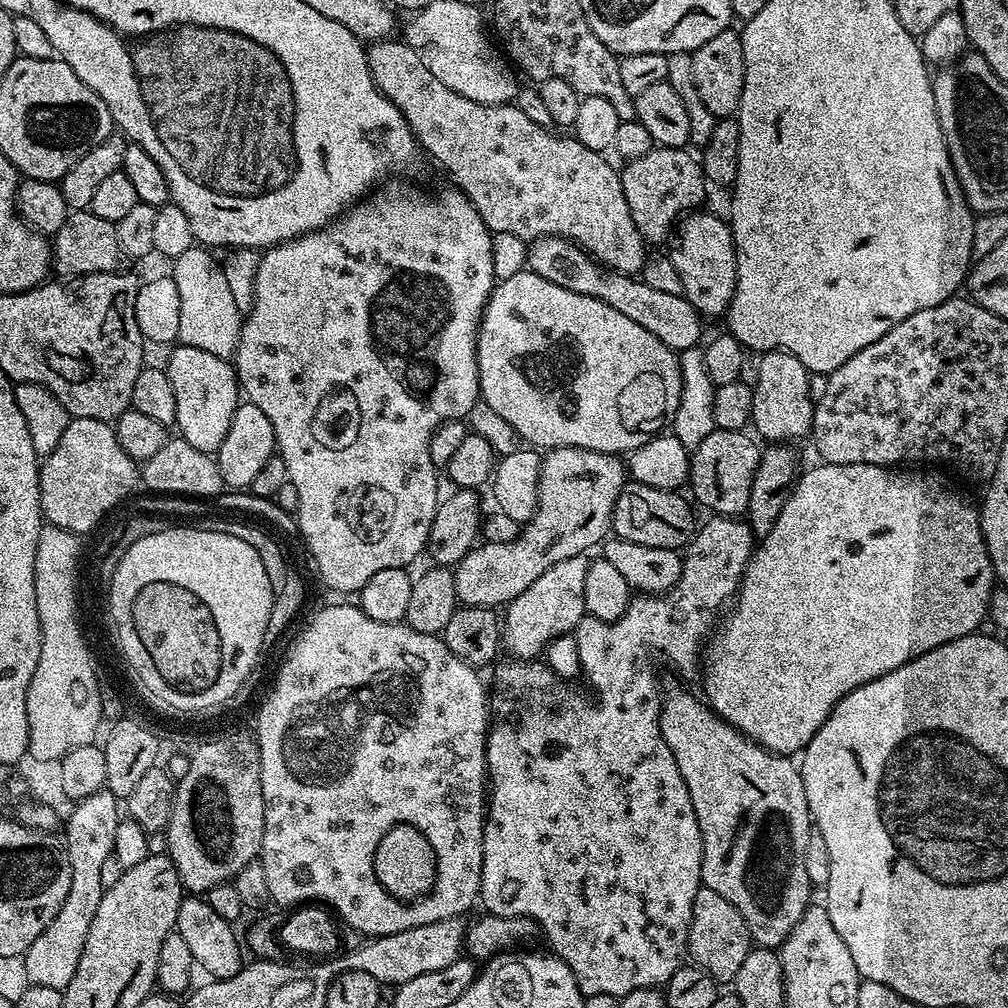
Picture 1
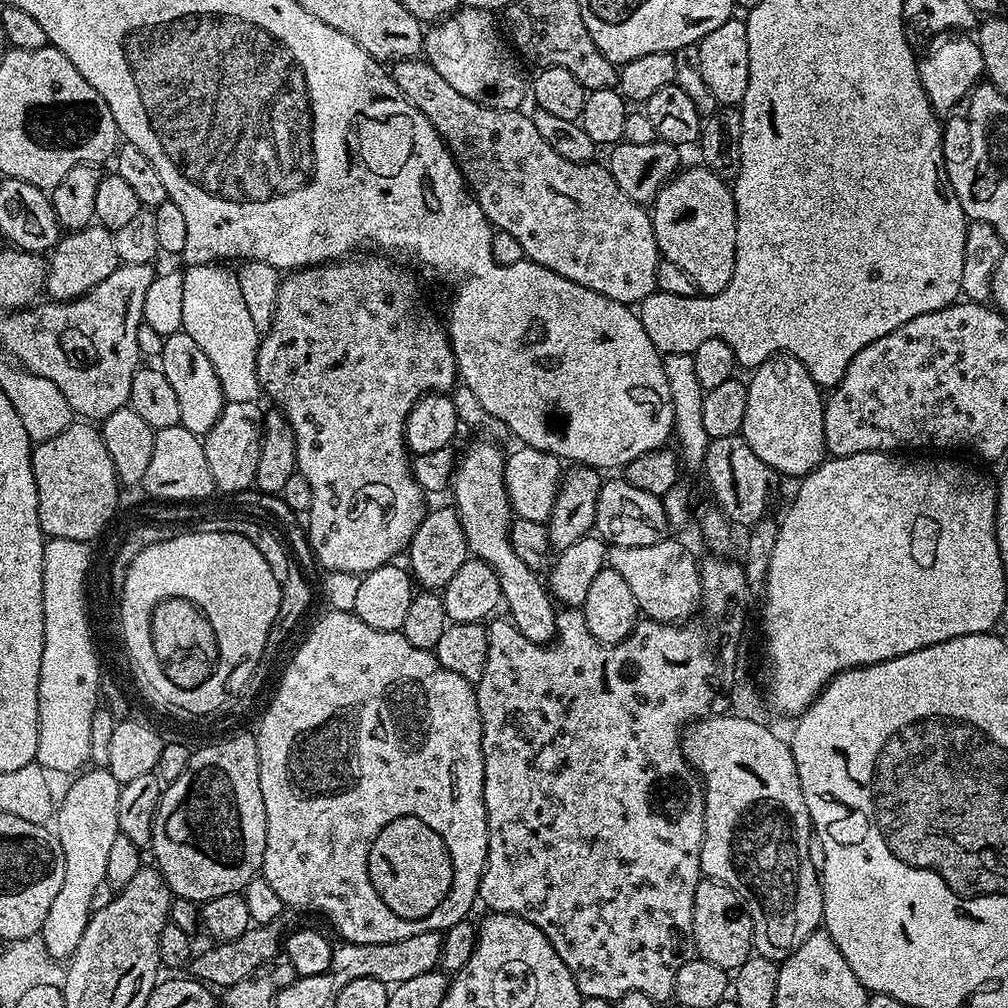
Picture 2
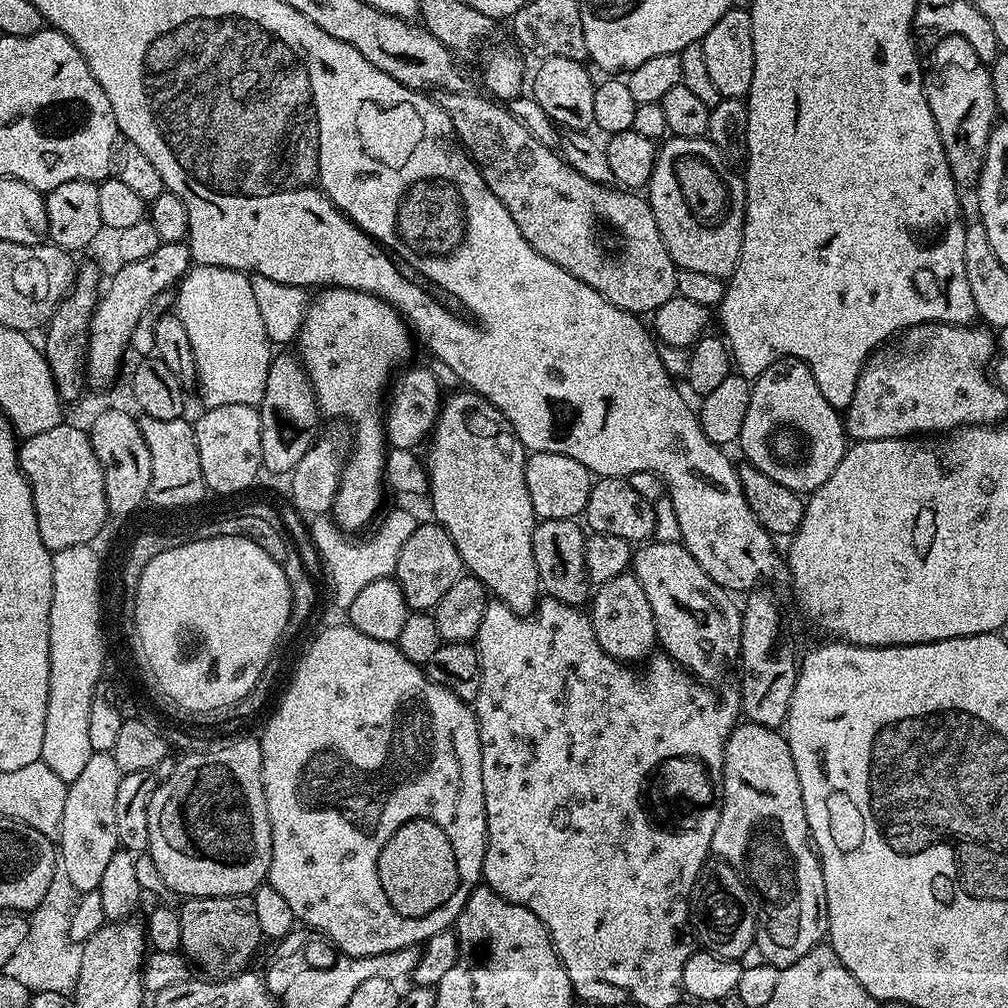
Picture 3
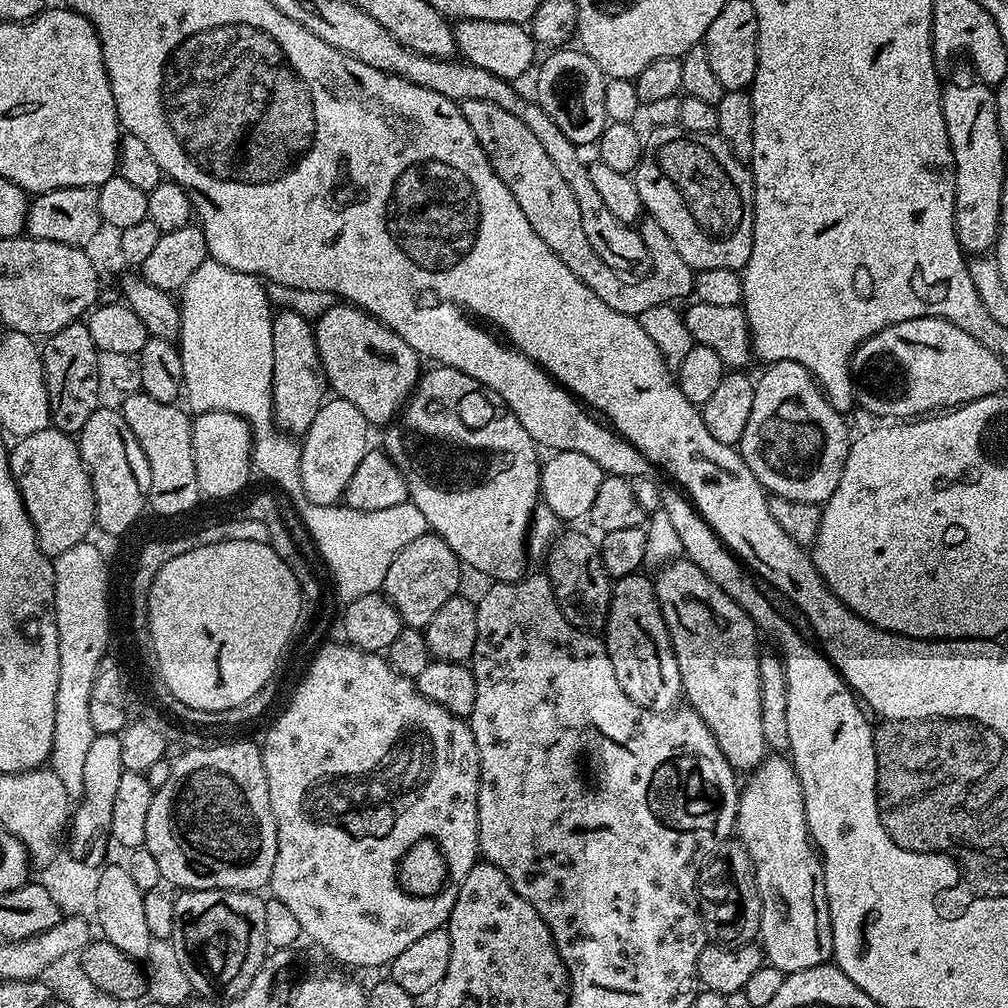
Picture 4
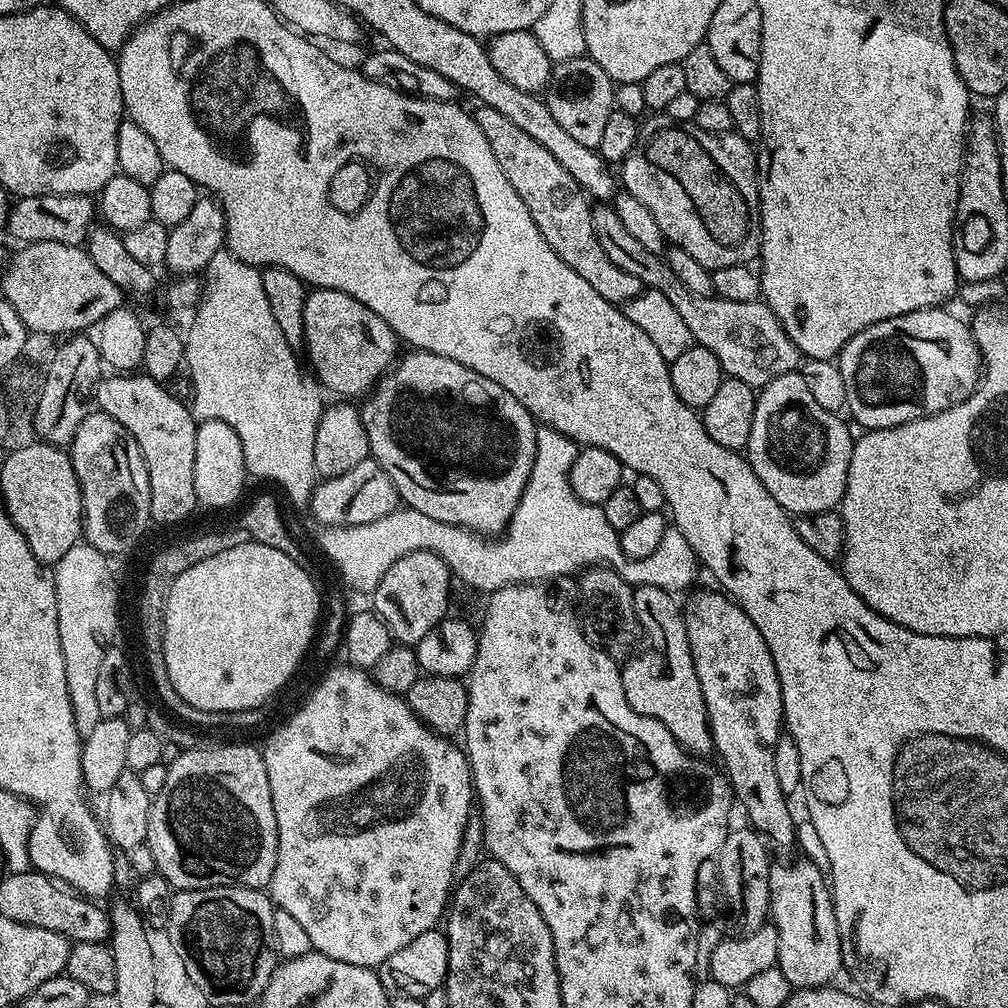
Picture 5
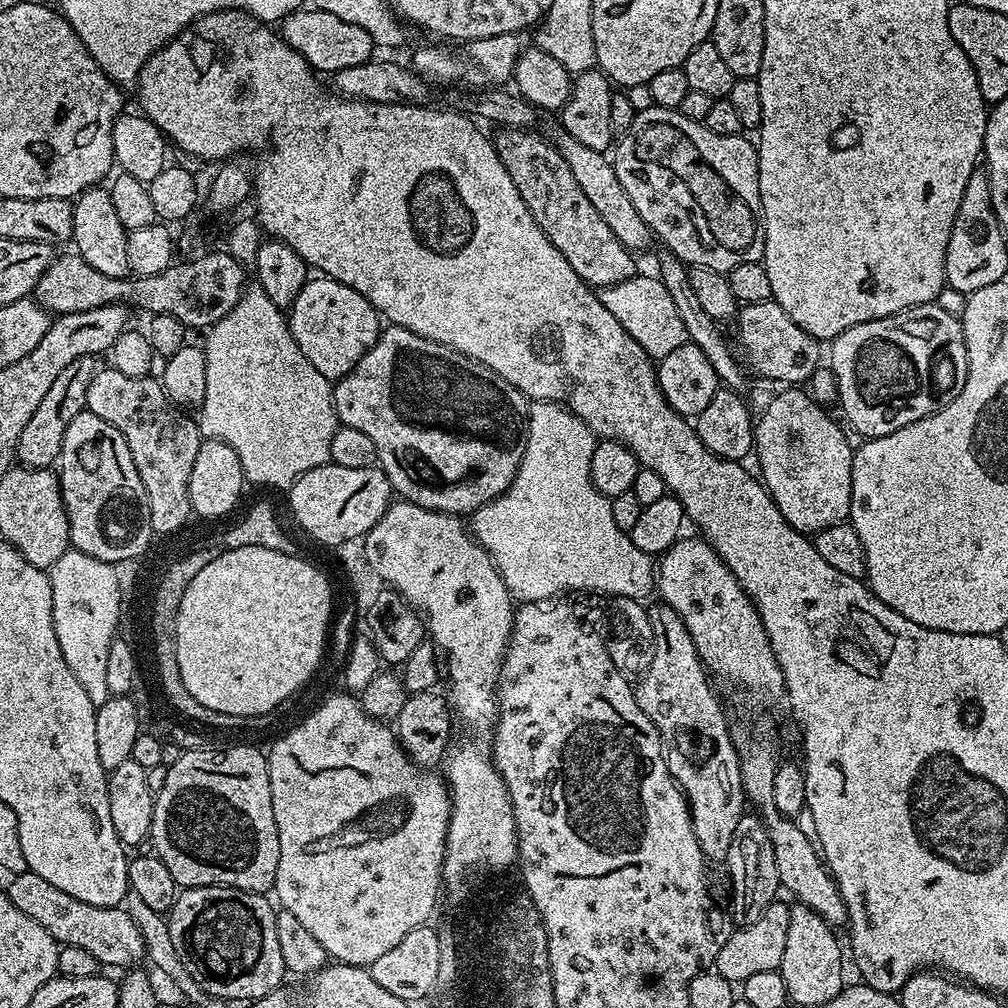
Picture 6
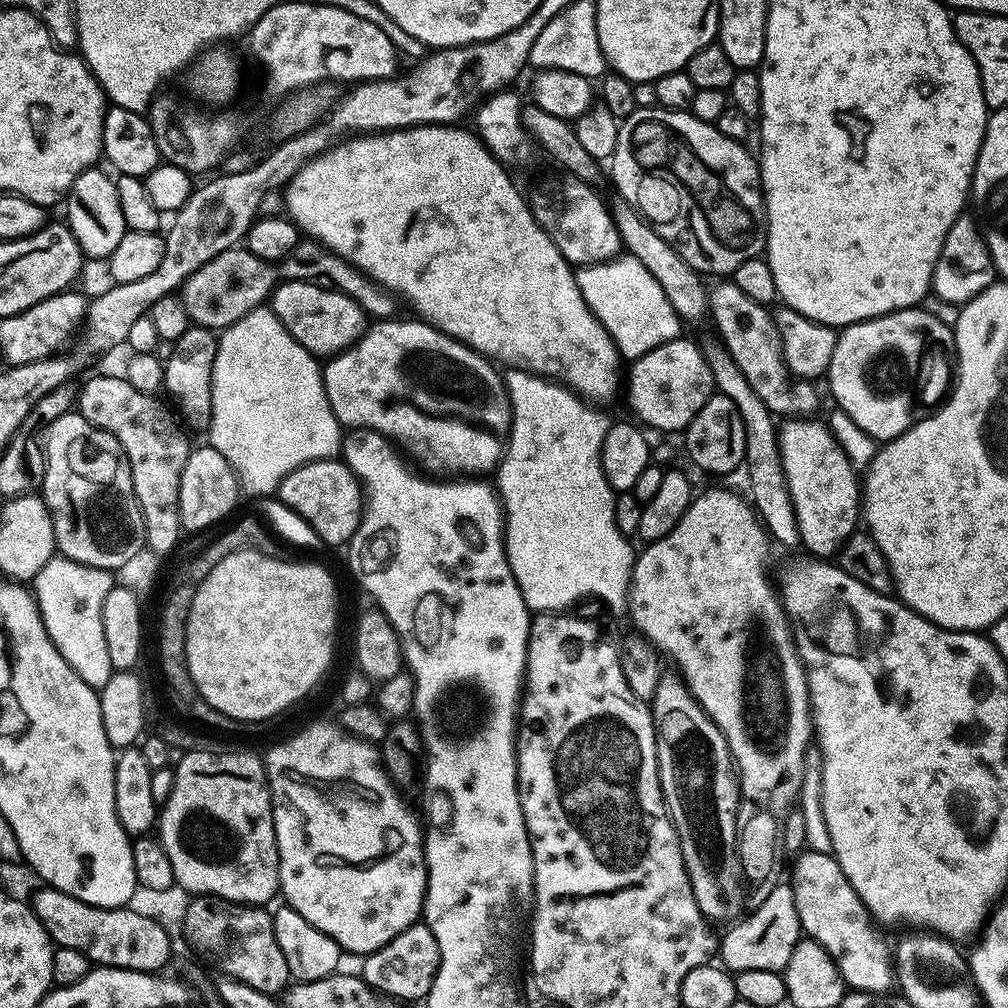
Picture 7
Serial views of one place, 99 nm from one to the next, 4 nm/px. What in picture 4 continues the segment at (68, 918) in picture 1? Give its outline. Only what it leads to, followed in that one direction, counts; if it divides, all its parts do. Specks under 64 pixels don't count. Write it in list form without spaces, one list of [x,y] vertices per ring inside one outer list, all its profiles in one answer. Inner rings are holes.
[[[98,736],[90,742],[90,751],[86,753],[86,763],[82,769],[82,790],[84,796],[75,805],[67,829],[67,851],[79,860],[100,866],[105,863],[104,855],[110,845],[110,813],[114,811],[114,797],[124,773],[122,766],[122,742],[119,736]]]

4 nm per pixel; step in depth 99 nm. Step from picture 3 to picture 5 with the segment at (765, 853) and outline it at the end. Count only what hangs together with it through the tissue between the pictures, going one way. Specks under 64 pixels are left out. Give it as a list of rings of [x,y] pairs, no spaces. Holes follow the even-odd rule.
[[[797,859],[796,868],[787,868],[784,864],[773,863],[770,868],[770,902],[768,910],[770,923],[778,932],[778,958],[776,967],[786,974],[786,982],[790,982],[793,989],[823,988],[831,985],[836,975],[841,975],[844,959],[842,958],[842,942],[838,934],[838,922],[832,905],[832,893],[825,873],[818,870],[809,860]]]

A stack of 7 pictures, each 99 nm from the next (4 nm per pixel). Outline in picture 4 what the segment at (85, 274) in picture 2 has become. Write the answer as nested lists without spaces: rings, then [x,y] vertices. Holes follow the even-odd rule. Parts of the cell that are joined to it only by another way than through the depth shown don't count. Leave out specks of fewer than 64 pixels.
[[[84,322],[66,326],[43,341],[42,355],[51,427],[60,432],[79,434],[82,426],[86,426],[86,418],[90,418],[90,414],[101,407],[98,382],[100,352],[90,336],[87,323]]]

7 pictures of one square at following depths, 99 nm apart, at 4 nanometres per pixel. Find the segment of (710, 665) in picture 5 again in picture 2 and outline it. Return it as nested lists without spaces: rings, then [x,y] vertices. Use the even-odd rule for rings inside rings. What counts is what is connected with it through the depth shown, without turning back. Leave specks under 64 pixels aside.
[[[675,538],[654,542],[654,546],[611,546],[606,552],[606,564],[622,574],[647,619],[674,624],[697,615],[702,604],[700,564],[695,554]]]

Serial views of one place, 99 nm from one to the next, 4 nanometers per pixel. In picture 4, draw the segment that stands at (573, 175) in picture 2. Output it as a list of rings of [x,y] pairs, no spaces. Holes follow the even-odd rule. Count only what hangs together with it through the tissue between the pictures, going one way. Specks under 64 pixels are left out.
[[[466,100],[462,107],[466,122],[470,122],[470,130],[474,130],[474,138],[478,138],[478,146],[482,146],[494,174],[498,174],[498,178],[506,182],[510,194],[514,194],[522,214],[526,214],[526,222],[534,226],[534,234],[538,234],[538,238],[542,238],[542,242],[546,242],[546,246],[550,246],[550,250],[558,254],[565,266],[581,282],[590,286],[590,290],[594,290],[594,294],[598,294],[598,298],[602,298],[610,310],[638,318],[651,307],[671,305],[683,296],[692,296],[694,270],[684,261],[682,254],[674,250],[674,242],[670,242],[666,230],[662,230],[658,222],[648,218],[638,228],[650,254],[651,272],[647,276],[629,278],[610,270],[610,266],[606,266],[606,262],[594,254],[590,242],[586,242],[582,217],[578,215],[578,202],[574,202],[574,194],[570,186],[566,186],[566,178],[558,174],[546,150],[542,150],[538,138],[534,138],[530,126],[494,102]]]

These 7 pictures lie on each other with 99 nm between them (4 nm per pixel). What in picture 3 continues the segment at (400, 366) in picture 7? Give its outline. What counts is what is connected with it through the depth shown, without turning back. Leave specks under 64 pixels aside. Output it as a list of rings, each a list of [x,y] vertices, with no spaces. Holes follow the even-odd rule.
[[[459,390],[440,406],[432,435],[427,441],[427,495],[432,496],[435,523],[441,524],[454,538],[465,569],[477,576],[495,599],[501,600],[514,614],[531,616],[542,596],[538,578],[538,562],[534,562],[532,535],[538,523],[534,506],[530,506],[530,490],[526,490],[526,462],[524,443],[516,436],[508,420],[485,397],[471,390]]]

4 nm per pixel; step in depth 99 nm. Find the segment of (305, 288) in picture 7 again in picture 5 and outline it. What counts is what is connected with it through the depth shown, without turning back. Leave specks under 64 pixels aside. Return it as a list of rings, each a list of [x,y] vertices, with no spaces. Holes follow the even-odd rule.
[[[318,288],[309,291],[304,307],[304,338],[302,348],[308,351],[308,360],[312,363],[311,371],[315,379],[325,389],[333,392],[336,398],[363,398],[375,388],[381,376],[396,363],[398,359],[398,337],[390,326],[370,306],[362,306],[358,298],[350,298],[350,294],[342,294],[342,290],[326,290]]]

